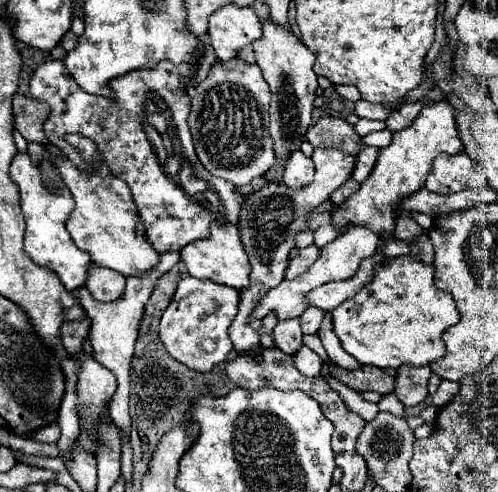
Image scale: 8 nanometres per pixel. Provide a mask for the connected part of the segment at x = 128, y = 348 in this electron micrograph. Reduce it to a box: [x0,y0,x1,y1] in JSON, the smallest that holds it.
[75,251,179,437]

